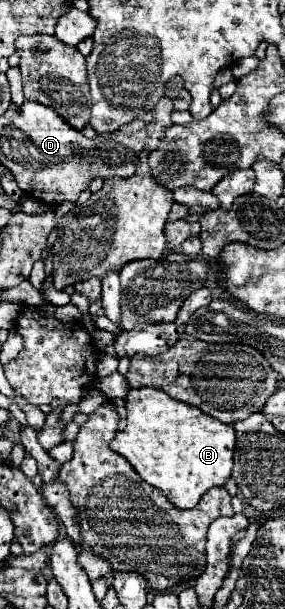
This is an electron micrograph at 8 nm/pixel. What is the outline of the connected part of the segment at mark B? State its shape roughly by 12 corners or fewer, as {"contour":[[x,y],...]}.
{"contour":[[129,389],[109,447],[177,509],[231,477],[235,429]]}

